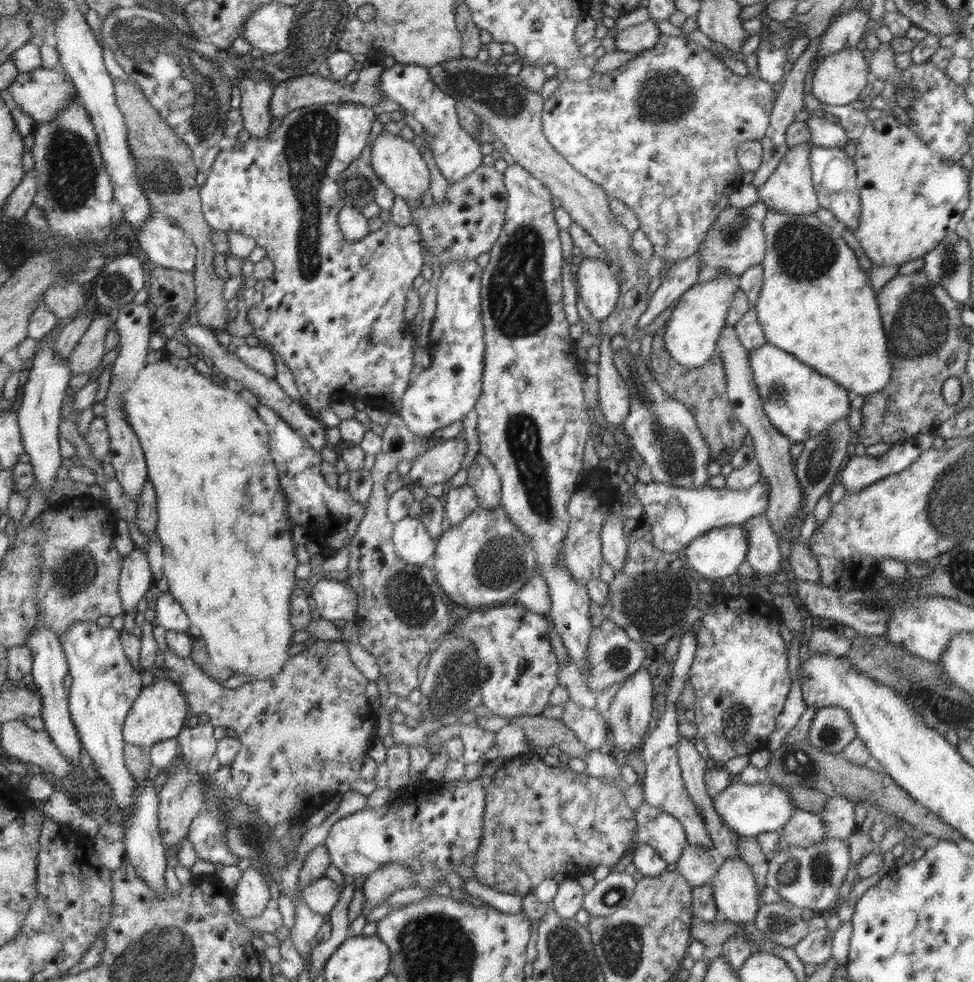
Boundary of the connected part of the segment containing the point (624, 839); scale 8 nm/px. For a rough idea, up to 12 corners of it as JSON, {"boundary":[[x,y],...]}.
{"boundary":[[533,750],[485,787],[474,876],[528,898],[612,867],[637,832],[617,780]]}

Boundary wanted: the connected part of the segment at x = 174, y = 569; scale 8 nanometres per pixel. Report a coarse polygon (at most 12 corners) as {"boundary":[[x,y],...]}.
{"boundary":[[167,354],[121,392],[168,593],[280,674],[296,559],[268,431]]}

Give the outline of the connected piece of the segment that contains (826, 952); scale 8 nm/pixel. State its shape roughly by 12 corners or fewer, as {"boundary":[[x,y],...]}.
{"boundary":[[813,928],[793,947],[804,964],[832,957],[834,930]]}

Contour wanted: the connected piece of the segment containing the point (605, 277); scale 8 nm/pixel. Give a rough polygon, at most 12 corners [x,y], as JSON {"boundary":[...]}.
{"boundary":[[603,258],[576,272],[582,302],[600,322],[619,302],[619,282]]}

